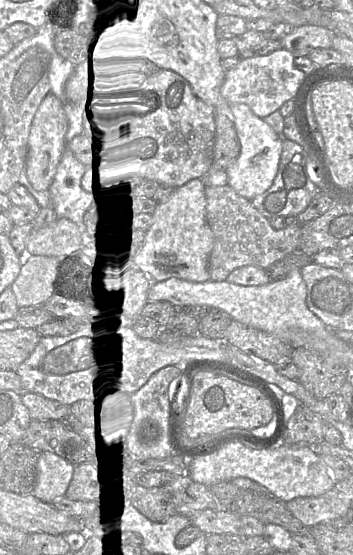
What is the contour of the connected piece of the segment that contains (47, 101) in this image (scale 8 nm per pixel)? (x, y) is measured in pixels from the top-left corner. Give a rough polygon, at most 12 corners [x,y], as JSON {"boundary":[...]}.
{"boundary":[[50,92],[34,116],[25,170],[51,186],[66,149],[69,116]]}

